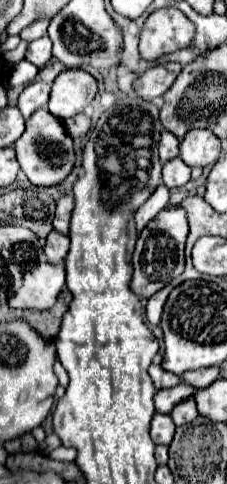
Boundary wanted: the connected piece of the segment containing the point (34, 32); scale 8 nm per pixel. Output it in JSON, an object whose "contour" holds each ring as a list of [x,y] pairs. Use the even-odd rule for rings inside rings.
{"contour":[[[41,18],[41,20],[35,20],[33,24],[29,24],[29,28],[25,28],[21,32],[21,38],[23,40],[37,40],[39,36],[45,36],[47,34],[47,26],[49,26],[49,18]]]}

